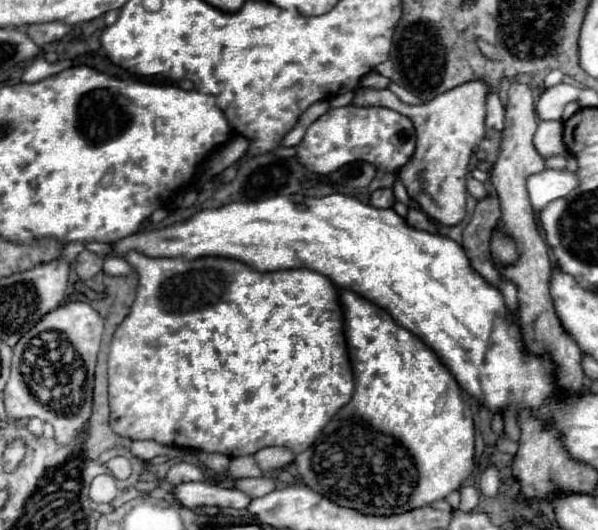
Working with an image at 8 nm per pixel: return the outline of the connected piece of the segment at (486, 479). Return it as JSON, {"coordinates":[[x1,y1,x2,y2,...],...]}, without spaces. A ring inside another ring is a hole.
{"coordinates":[[489,465,483,473,481,473,481,479,479,479,479,489,485,497,495,497,499,493,499,485,501,485,501,479,499,479,499,469,495,465]]}

